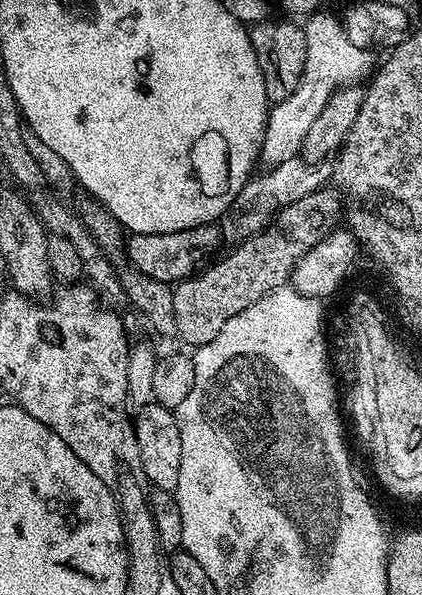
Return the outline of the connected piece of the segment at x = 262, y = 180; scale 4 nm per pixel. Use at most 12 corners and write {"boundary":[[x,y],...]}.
{"boundary":[[300,157],[258,173],[224,215],[225,234],[252,238],[282,206],[322,189],[325,164]]}

